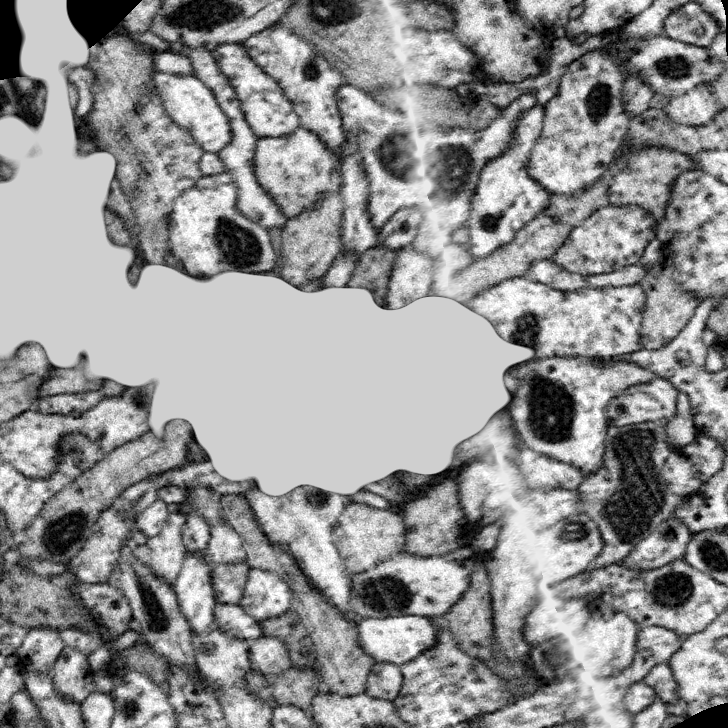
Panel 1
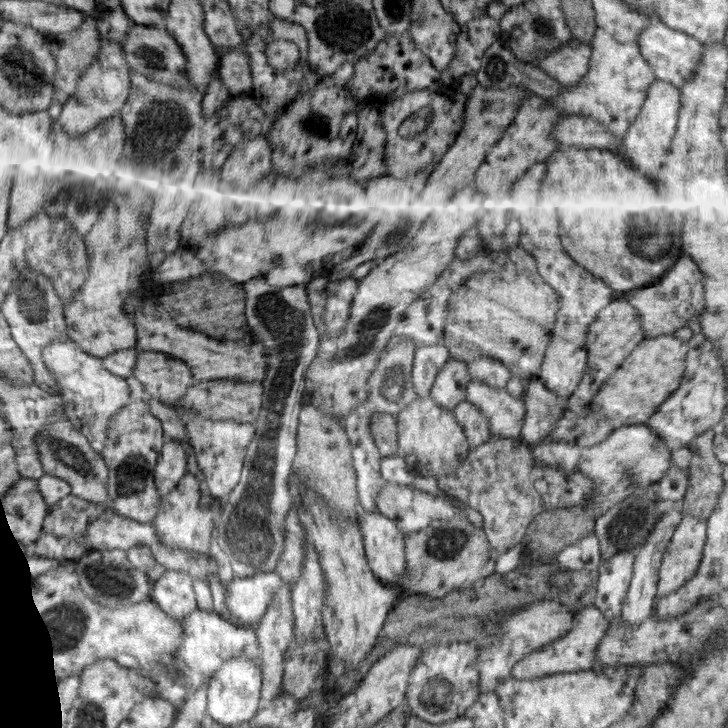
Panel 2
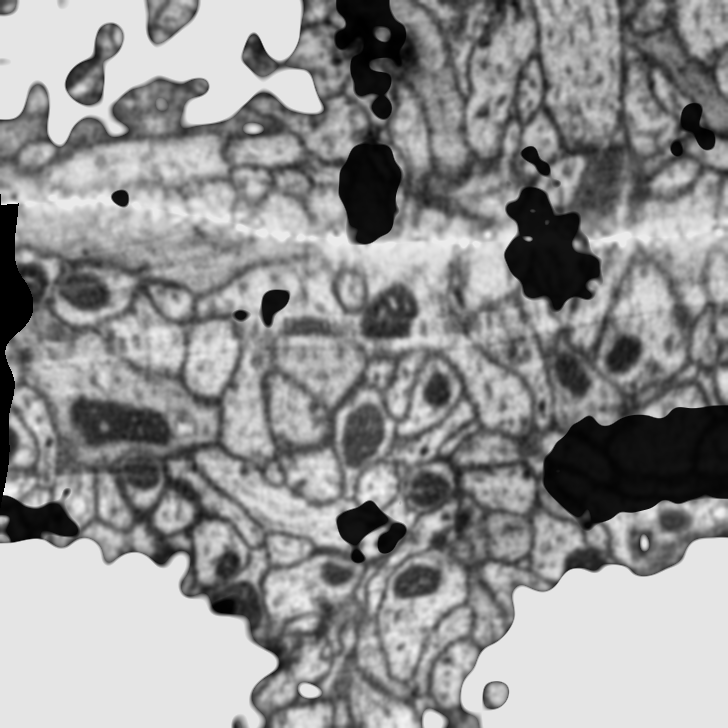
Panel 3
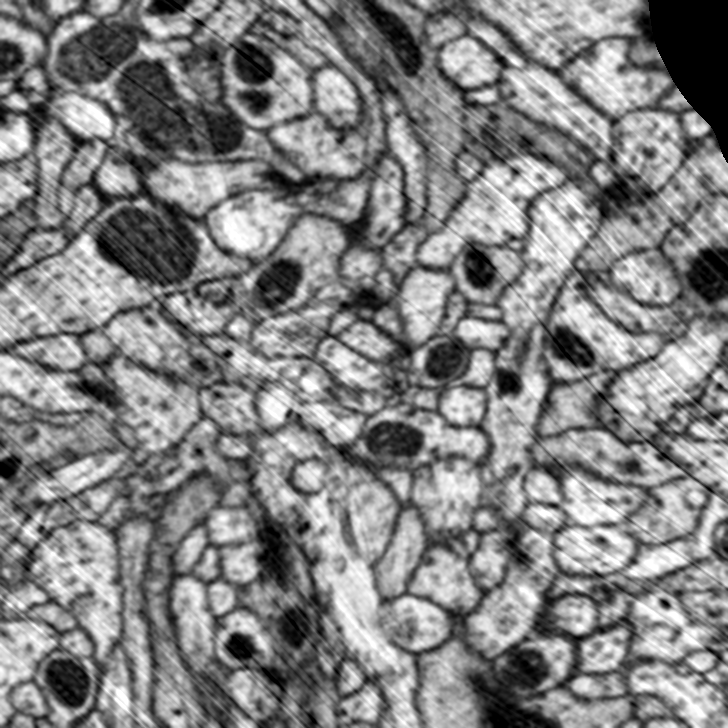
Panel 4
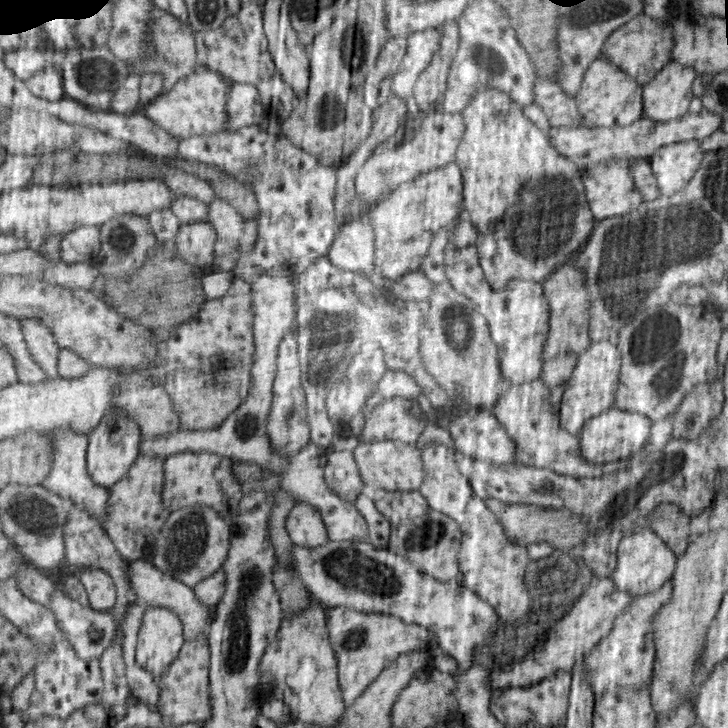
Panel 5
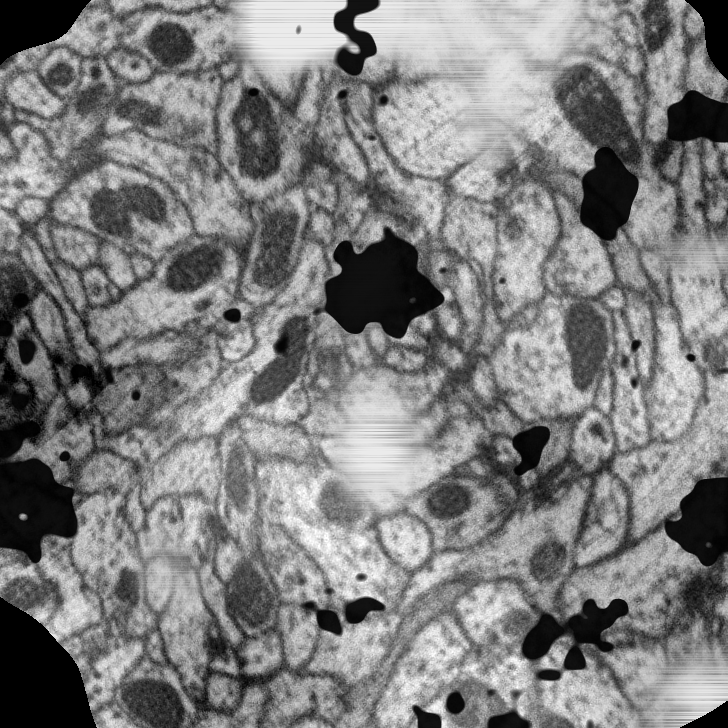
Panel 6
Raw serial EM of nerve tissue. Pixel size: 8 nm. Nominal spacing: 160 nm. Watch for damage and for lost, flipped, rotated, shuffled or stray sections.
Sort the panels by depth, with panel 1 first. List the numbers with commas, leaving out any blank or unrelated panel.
1, 3, 4, 5, 2, 6

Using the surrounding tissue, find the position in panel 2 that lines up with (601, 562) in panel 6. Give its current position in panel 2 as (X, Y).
(529, 673)

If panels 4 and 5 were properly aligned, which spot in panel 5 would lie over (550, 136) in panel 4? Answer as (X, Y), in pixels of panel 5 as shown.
(562, 628)

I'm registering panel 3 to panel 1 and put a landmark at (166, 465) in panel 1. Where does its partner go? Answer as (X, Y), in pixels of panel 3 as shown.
(434, 189)

